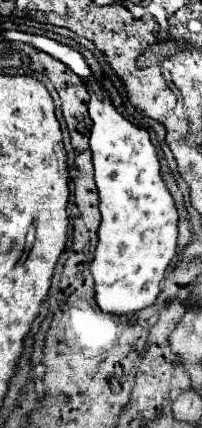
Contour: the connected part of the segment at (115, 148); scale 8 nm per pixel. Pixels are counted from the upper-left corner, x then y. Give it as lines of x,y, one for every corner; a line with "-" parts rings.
103,92
101,98
89,104
89,116
93,120
91,126
91,152
95,166
95,182
99,190
99,210
101,210
101,226
99,226
99,242
95,248
95,256
89,264
91,276
95,280
95,302
103,312
113,314
131,314
151,306
159,294
161,280
171,258
177,252
177,210
173,196
169,194
161,174
159,174
159,158
149,140
149,132
137,128
129,120
125,120
109,96

